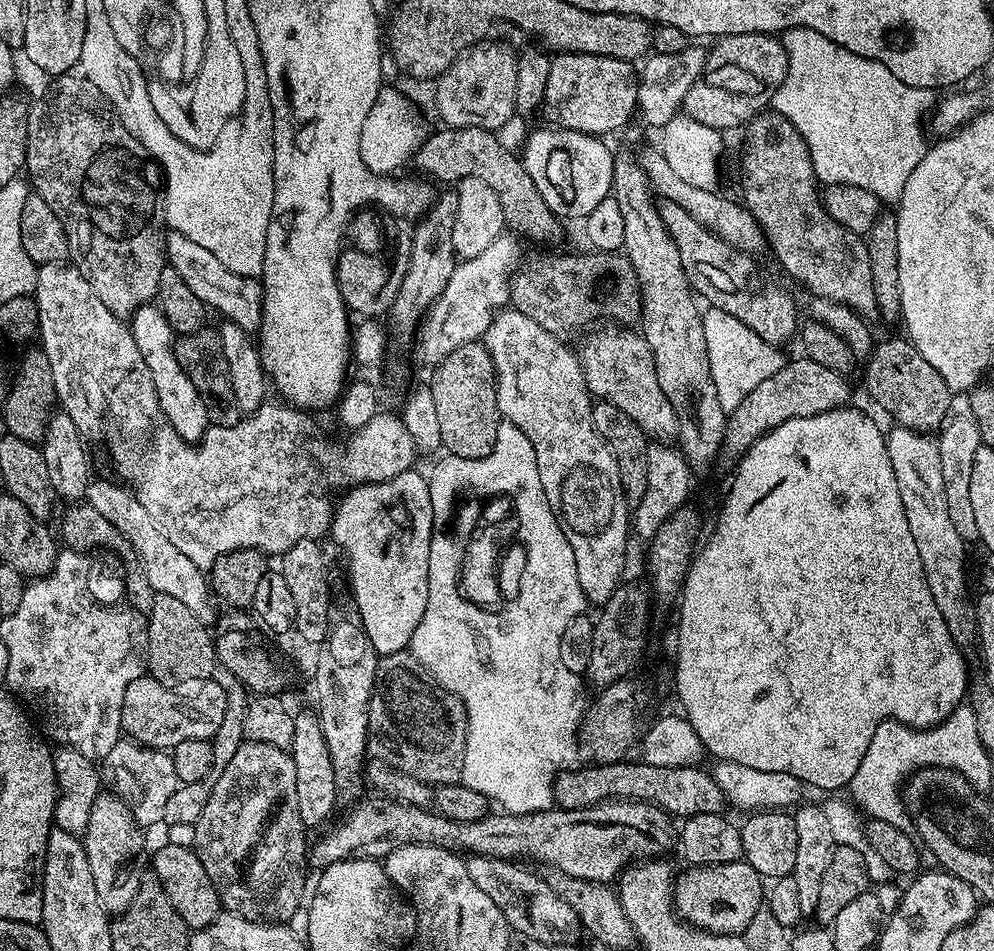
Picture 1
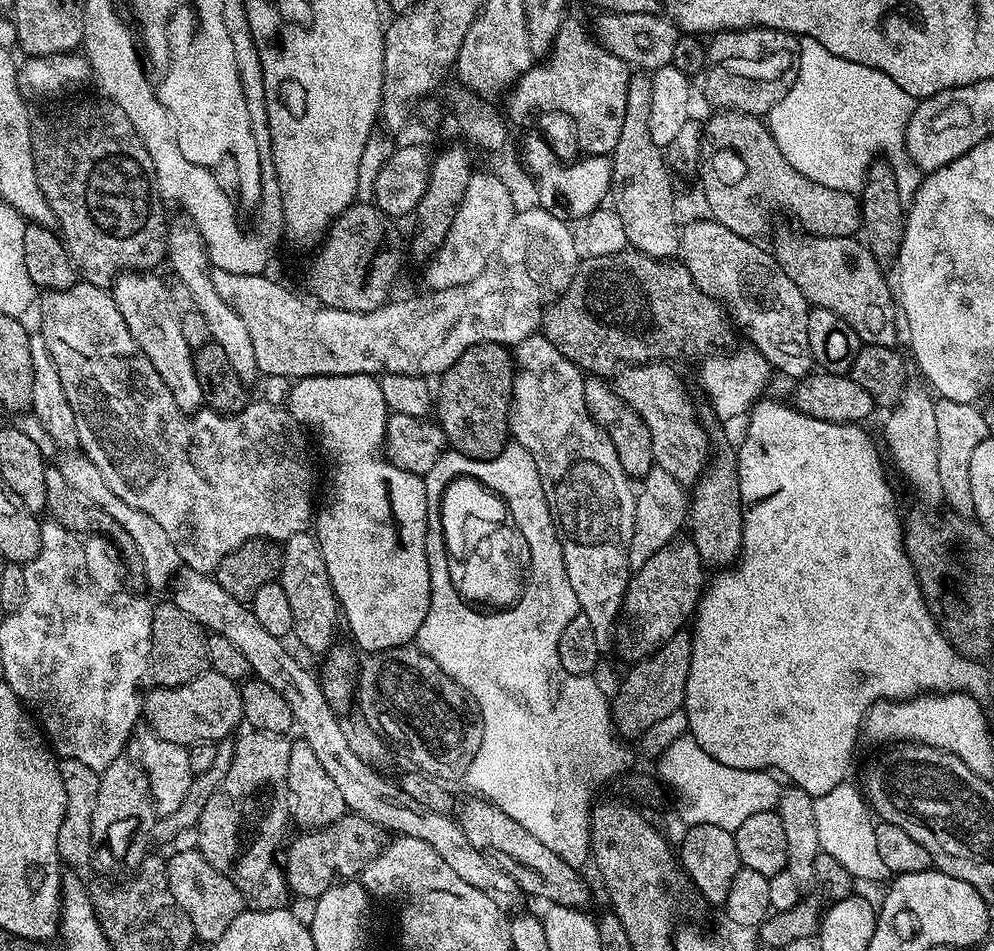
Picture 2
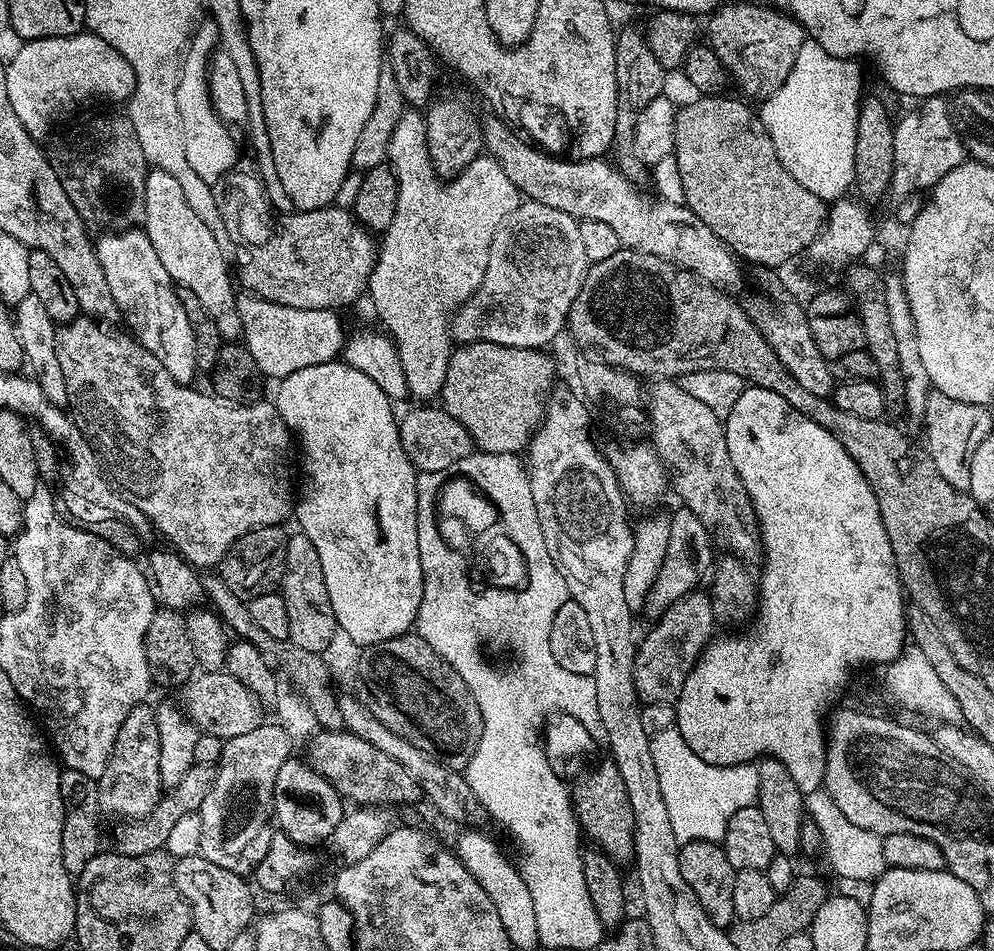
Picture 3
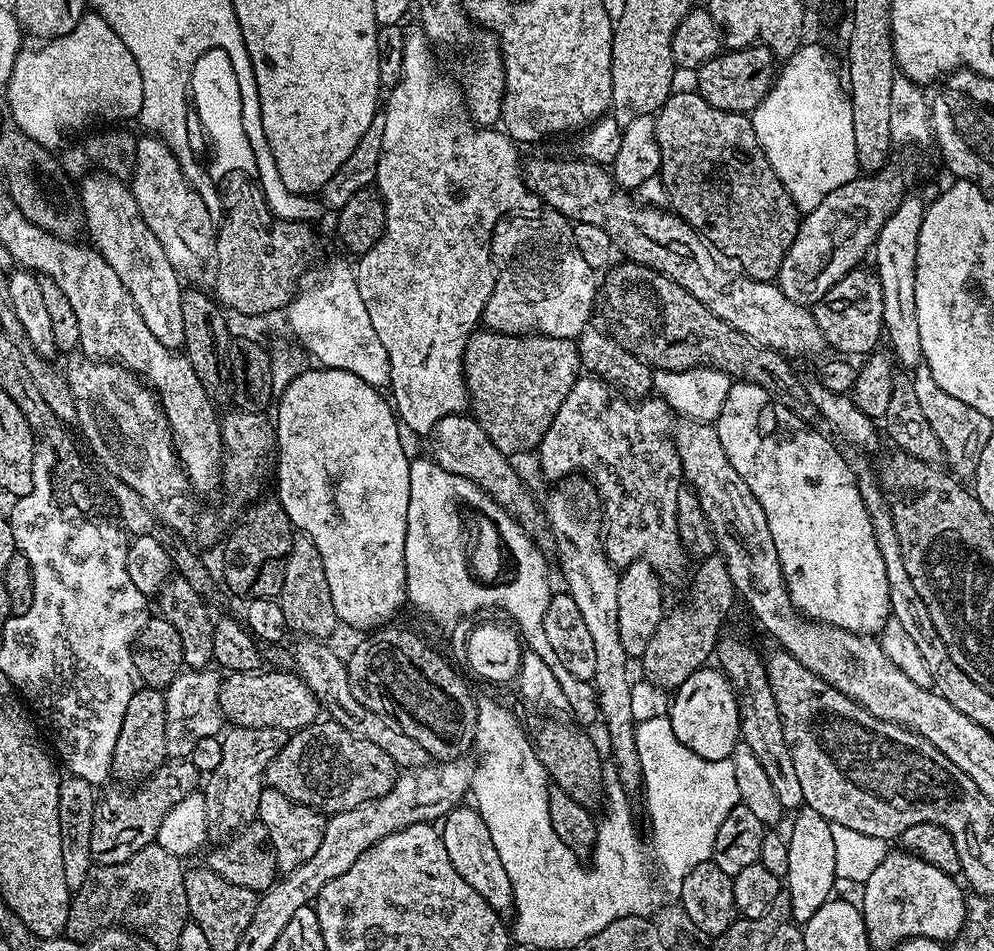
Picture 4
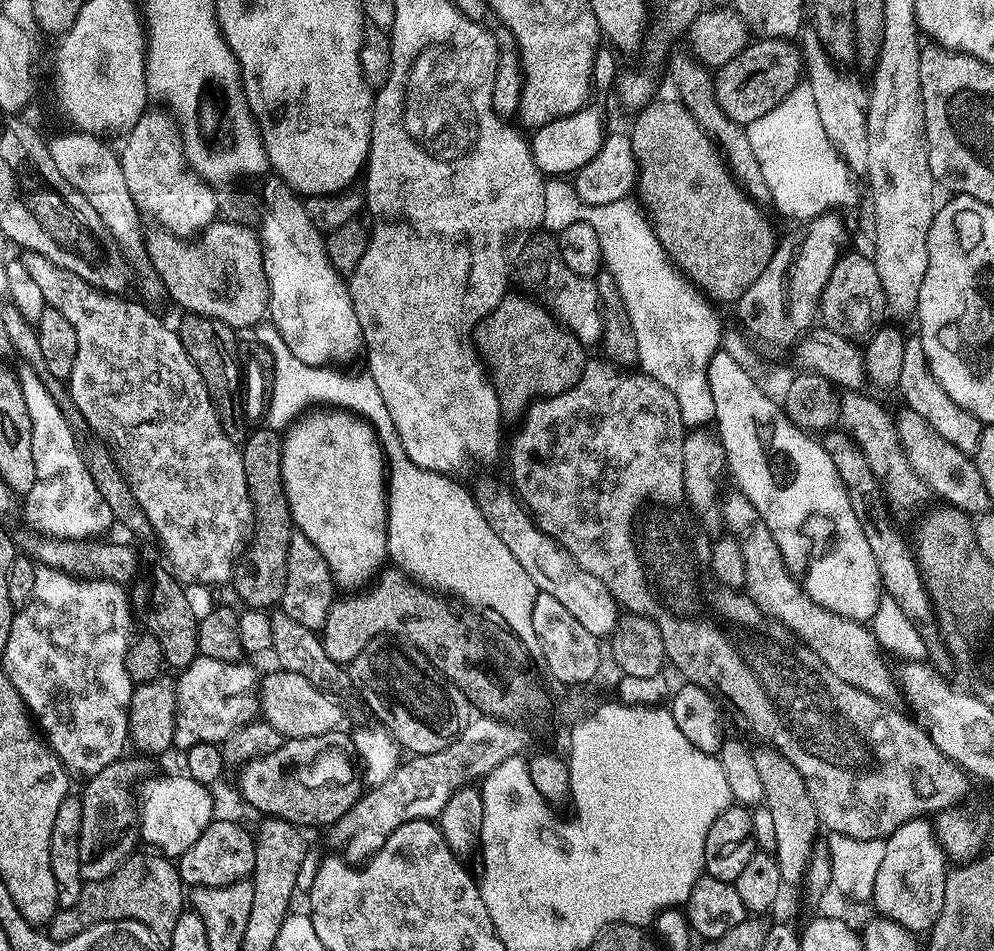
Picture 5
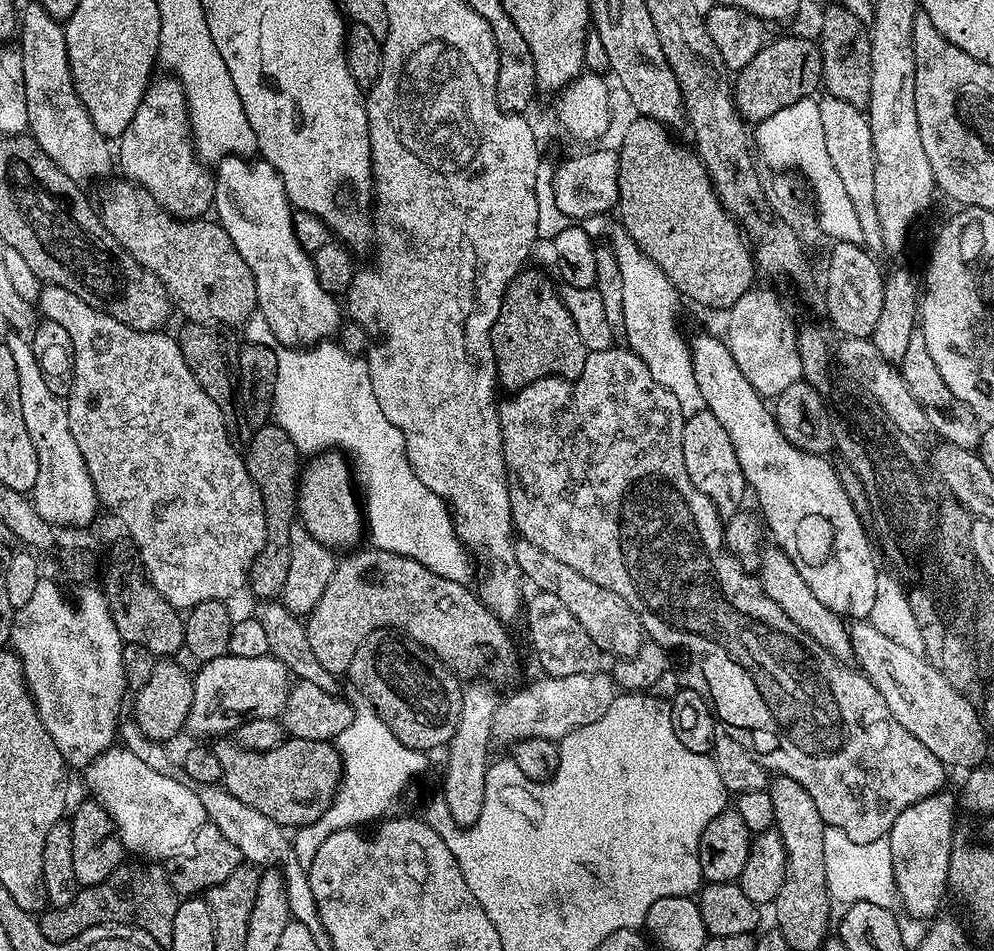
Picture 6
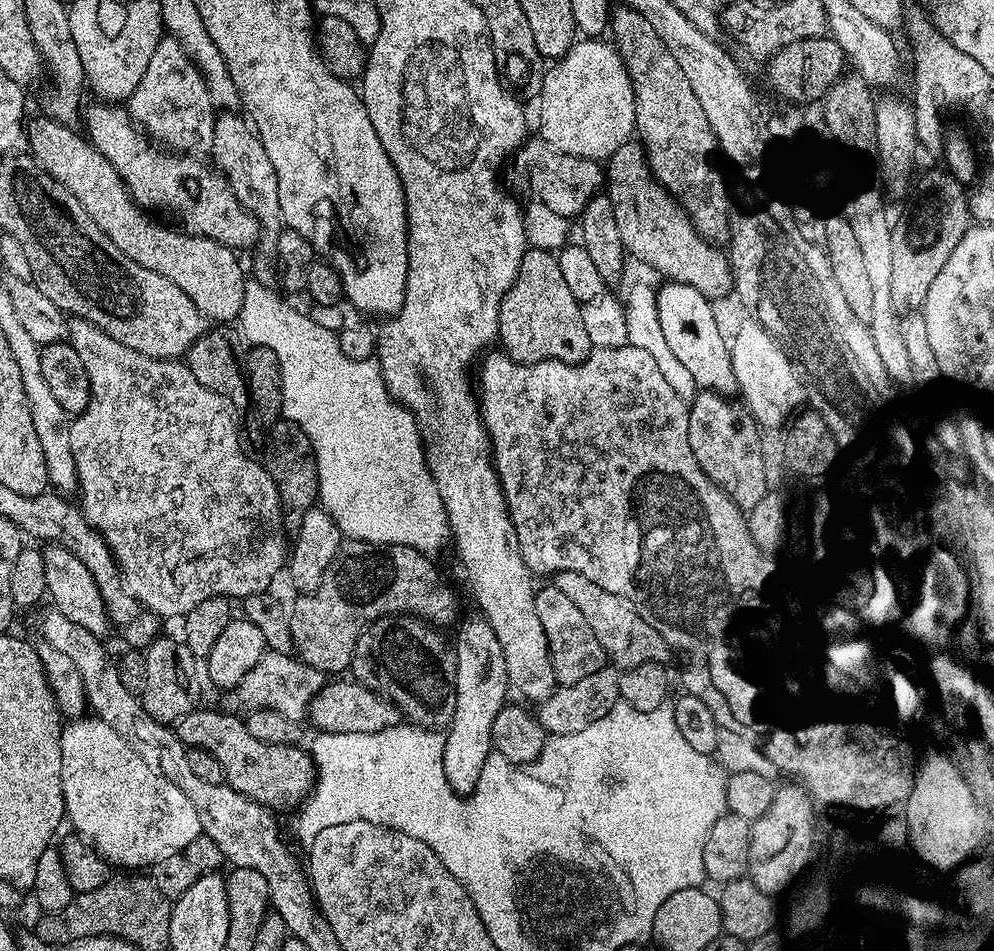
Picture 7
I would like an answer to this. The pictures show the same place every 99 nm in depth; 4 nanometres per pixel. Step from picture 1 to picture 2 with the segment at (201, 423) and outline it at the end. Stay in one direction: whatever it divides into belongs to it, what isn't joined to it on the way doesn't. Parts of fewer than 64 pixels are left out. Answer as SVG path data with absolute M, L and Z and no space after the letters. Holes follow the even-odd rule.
M125 270L116 277L110 291L118 306L118 314L122 314L122 322L126 322L134 342L138 342L138 346L144 351L146 358L150 358L154 370L158 370L162 382L166 382L166 390L170 390L170 394L174 394L174 402L178 402L178 406L183 412L191 414L201 411L204 395L202 386L198 386L198 374L194 374L194 362L192 361L194 350L188 345L182 334L180 312L170 298L168 284L160 281L156 274L148 270Z

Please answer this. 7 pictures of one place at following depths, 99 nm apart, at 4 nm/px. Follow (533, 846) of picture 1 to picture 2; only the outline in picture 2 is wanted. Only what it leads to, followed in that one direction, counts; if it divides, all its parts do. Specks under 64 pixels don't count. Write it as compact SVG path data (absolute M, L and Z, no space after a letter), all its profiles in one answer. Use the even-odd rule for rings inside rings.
M346 814L325 828L314 828L301 831L287 845L282 856L284 877L288 883L288 891L293 897L301 896L307 902L314 902L330 886L337 883L338 878L356 878L364 871L364 867L384 848L386 833L361 816Z

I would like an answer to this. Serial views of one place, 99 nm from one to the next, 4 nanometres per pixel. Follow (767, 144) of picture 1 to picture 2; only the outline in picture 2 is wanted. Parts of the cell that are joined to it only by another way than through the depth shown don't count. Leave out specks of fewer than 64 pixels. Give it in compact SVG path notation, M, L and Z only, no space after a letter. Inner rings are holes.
M803 230L795 231L777 234L774 255L782 270L786 270L786 278L802 290L809 305L834 310L858 334L861 345L896 348L898 300L874 254L851 236L813 236Z

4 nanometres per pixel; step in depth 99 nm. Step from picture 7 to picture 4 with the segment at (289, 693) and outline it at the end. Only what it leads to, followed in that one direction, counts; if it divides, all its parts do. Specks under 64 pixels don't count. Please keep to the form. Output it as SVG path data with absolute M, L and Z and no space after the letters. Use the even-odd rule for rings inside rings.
M181 670L174 682L170 682L168 687L163 689L166 702L166 750L171 759L183 760L191 757L194 745L201 738L221 735L226 721L220 712L220 682L221 677L215 676L212 670Z

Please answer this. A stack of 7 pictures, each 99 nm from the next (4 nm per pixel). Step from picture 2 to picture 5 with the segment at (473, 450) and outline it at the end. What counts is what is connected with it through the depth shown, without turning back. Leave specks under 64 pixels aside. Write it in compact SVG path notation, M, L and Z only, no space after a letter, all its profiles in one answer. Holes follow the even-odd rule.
M524 294L512 295L505 295L476 325L474 348L498 396L501 417L516 422L535 400L562 394L578 382L586 348L543 304Z

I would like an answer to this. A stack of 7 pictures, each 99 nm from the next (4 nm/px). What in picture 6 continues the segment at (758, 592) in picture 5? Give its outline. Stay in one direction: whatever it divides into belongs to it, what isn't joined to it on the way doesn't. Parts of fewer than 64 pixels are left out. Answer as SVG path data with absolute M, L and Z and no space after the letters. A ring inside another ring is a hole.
M779 546L771 547L765 547L760 554L758 575L764 593L770 598L774 598L774 602L778 602L778 606L782 606L786 618L790 618L790 622L795 622L807 636L814 638L814 642L818 642L818 646L822 646L837 660L851 661L853 655L849 625L837 612L822 606L822 602L818 602L818 598L814 598L814 590L810 590L810 586L806 586L806 578L802 578L802 574L798 574L794 562L790 562L787 554Z

